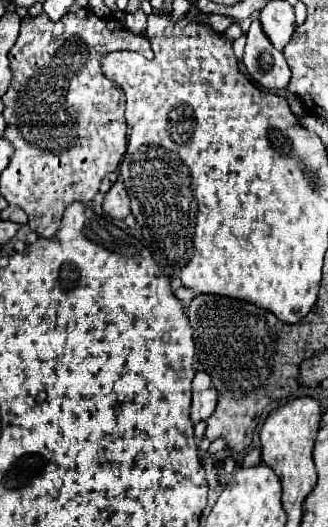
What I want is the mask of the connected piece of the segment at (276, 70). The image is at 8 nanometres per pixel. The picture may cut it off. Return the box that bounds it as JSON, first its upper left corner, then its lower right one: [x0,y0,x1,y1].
[242,20,290,90]

